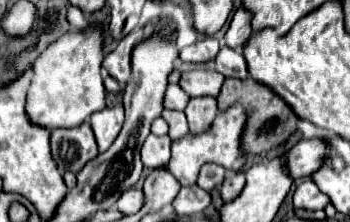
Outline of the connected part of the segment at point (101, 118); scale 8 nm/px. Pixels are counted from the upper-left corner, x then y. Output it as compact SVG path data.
M123 104L103 108L101 112L93 114L89 118L89 122L91 122L91 128L95 132L99 150L101 152L109 150L109 146L115 142L117 134L121 132L121 126L123 126Z

